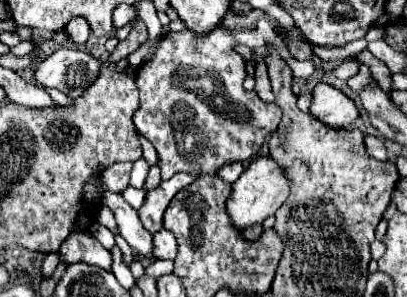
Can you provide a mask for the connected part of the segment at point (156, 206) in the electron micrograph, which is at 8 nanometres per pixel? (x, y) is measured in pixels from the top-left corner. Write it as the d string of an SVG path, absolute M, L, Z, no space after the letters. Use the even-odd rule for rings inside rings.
M178 173L168 181L162 181L156 189L146 193L146 199L142 203L142 207L138 209L140 221L146 227L146 231L150 231L152 235L158 233L162 229L162 215L168 207L168 203L172 201L172 197L188 187L190 183L194 183L198 179L198 175L186 175L186 173Z

